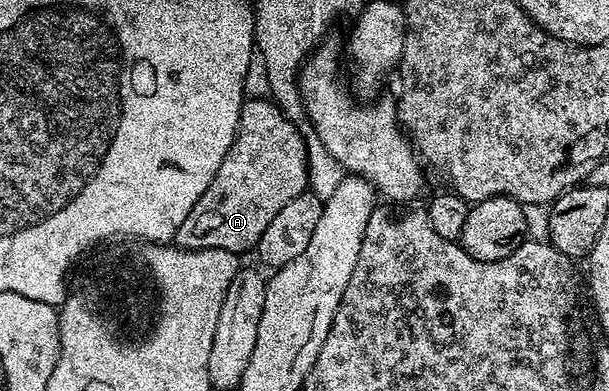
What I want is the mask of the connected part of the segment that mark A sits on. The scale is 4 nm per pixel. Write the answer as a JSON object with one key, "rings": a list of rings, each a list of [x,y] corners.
{"rings":[[[248,99],[239,115],[239,132],[229,146],[213,182],[197,198],[197,206],[189,210],[189,218],[181,222],[175,232],[174,243],[189,250],[220,248],[236,254],[243,254],[246,248],[254,249],[261,234],[277,218],[277,214],[288,202],[293,202],[302,192],[308,191],[307,183],[307,147],[297,125],[285,118],[283,111],[270,99]]]}

